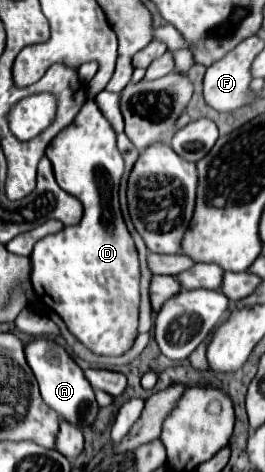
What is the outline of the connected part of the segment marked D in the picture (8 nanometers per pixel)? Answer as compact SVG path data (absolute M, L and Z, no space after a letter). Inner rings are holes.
M92 99L80 109L74 125L68 125L64 133L54 137L46 149L46 157L52 161L58 185L80 199L84 205L84 217L74 227L64 227L56 235L46 235L34 245L30 255L32 287L36 297L54 309L70 333L96 355L124 355L132 349L138 337L138 311L140 311L140 261L134 247L134 239L124 223L118 189L124 173L124 159L116 147L116 131L110 121L102 115Z

